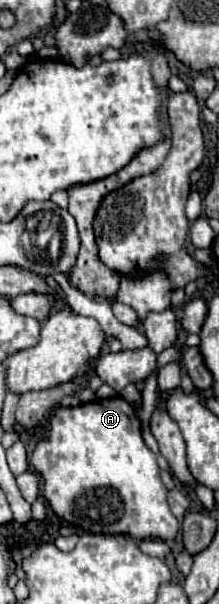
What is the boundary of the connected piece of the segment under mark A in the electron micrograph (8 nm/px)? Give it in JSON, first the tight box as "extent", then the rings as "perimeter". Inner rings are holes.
{"extent":[32,395,180,541],"perimeter":[[[118,395],[110,397],[110,399],[96,399],[96,401],[90,401],[90,403],[82,403],[78,407],[58,407],[56,413],[52,415],[52,419],[50,419],[48,439],[40,441],[34,449],[34,453],[32,453],[32,465],[44,479],[44,497],[50,503],[50,507],[54,509],[54,513],[58,517],[66,519],[68,523],[72,523],[76,529],[86,529],[90,533],[122,533],[122,535],[130,535],[130,537],[136,537],[136,539],[162,539],[162,541],[174,541],[174,537],[180,529],[180,523],[172,515],[172,511],[168,507],[168,501],[166,501],[168,489],[164,487],[164,483],[160,479],[160,467],[156,463],[156,455],[146,447],[146,443],[142,439],[138,413],[126,399],[122,399]]]}

